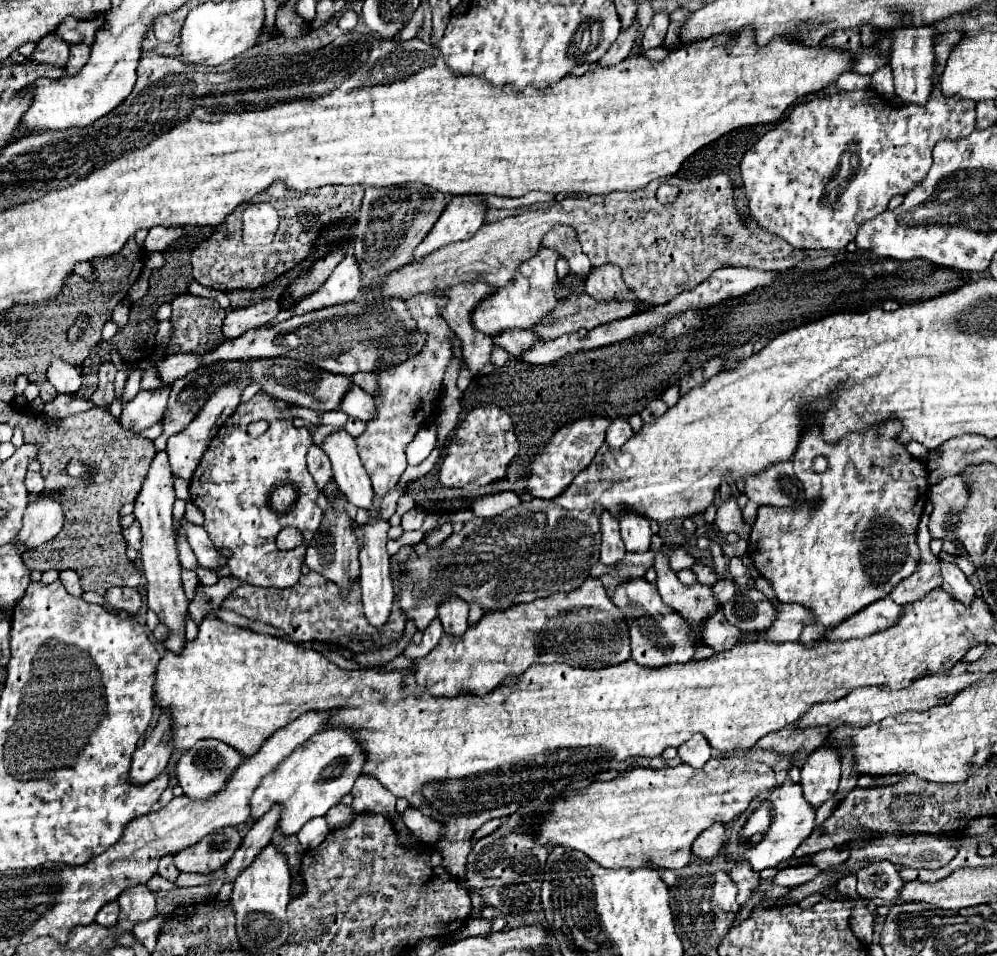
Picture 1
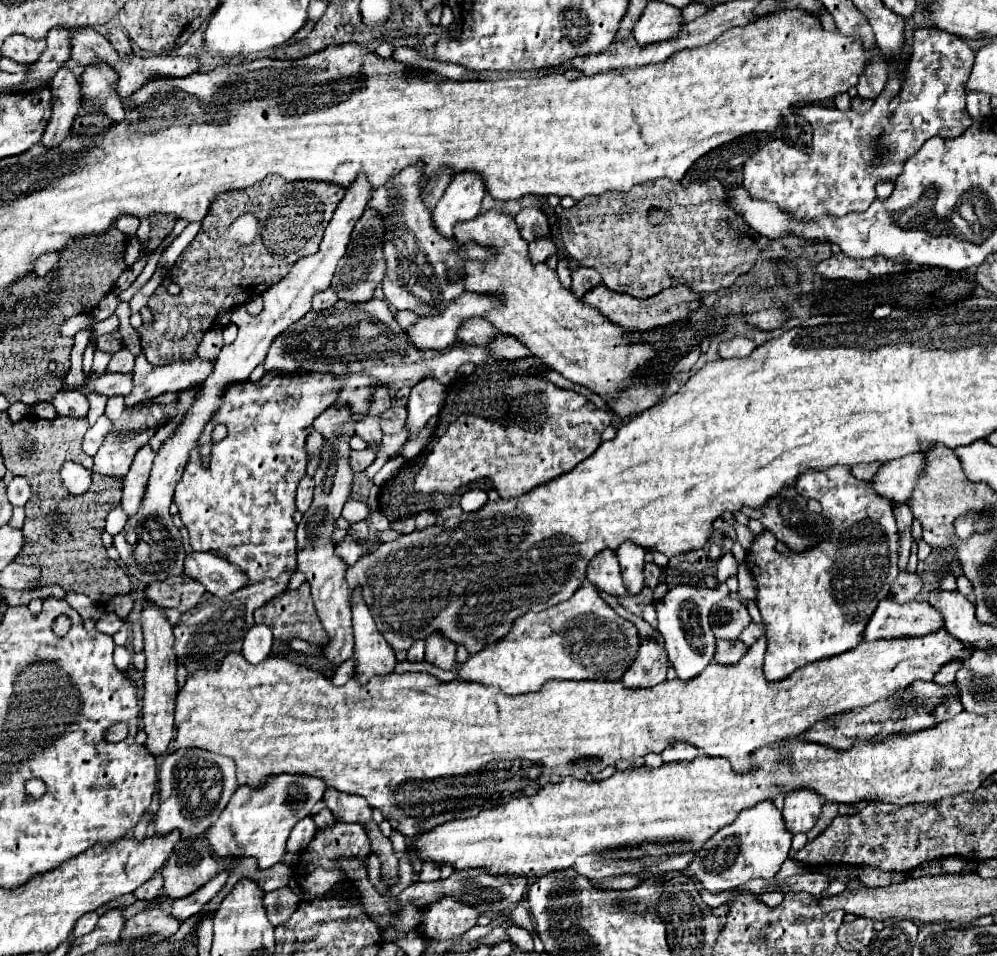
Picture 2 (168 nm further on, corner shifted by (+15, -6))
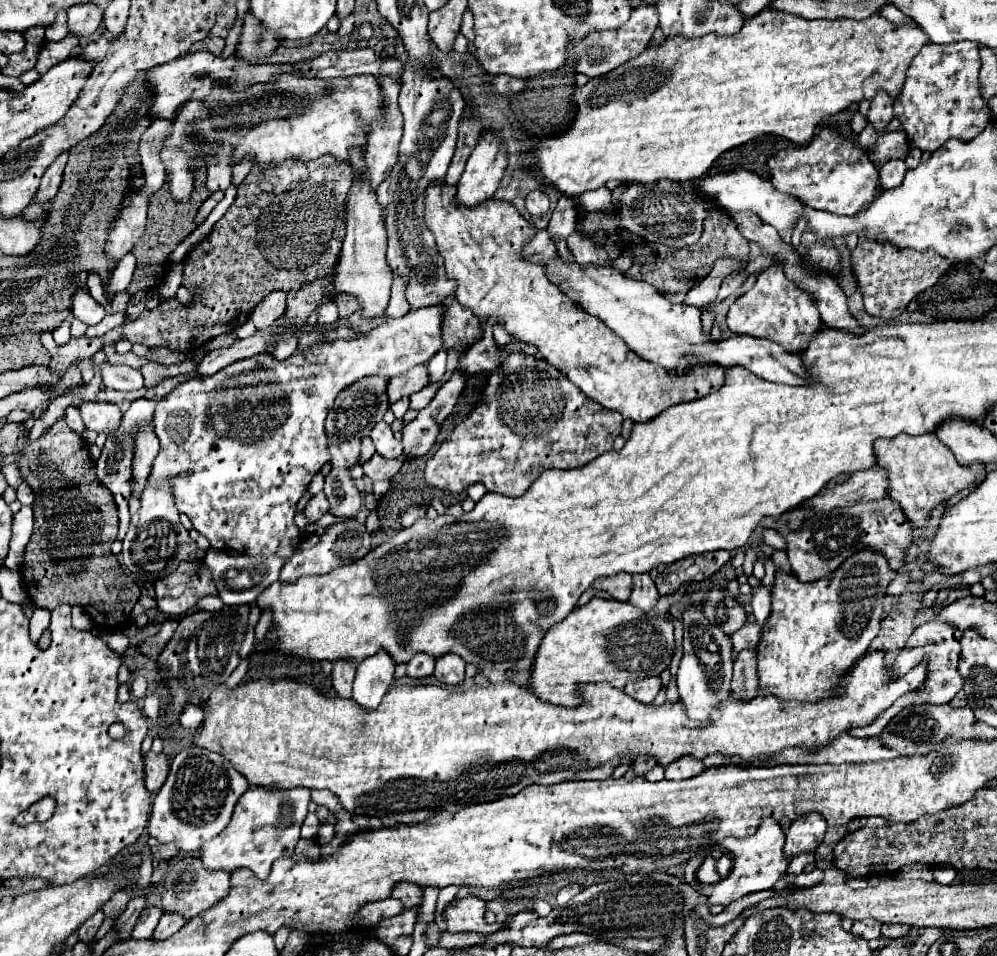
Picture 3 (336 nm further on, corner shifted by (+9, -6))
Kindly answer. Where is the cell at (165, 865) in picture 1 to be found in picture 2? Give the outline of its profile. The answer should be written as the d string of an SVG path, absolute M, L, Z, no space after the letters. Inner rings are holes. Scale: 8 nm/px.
M156 873L156 877L148 879L144 885L140 885L134 891L134 897L142 899L142 901L152 901L154 897L160 895L160 889L162 889L162 877L160 877L160 873Z

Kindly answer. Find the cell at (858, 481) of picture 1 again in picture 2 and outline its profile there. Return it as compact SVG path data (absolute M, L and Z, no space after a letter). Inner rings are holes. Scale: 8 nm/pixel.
M836 465L836 467L830 467L826 471L806 471L798 477L796 481L796 491L804 497L804 499L816 499L820 501L822 505L822 513L828 517L828 525L830 525L830 541L822 541L818 543L814 549L810 551L804 551L804 553L778 553L774 549L776 545L776 537L770 533L770 531L764 531L762 535L756 537L754 541L754 547L752 547L752 553L746 557L746 561L750 563L750 569L754 573L754 579L756 579L756 585L758 585L758 599L756 599L756 605L762 613L762 619L766 623L766 637L768 637L768 649L766 649L766 657L764 657L764 675L768 681L780 681L780 679L786 679L792 671L796 671L798 667L804 667L808 663L814 663L814 661L822 661L822 659L830 659L834 655L840 655L844 651L850 651L852 647L856 647L862 637L864 637L864 627L868 625L868 619L872 617L872 613L876 611L880 599L886 599L890 595L890 583L898 577L898 545L900 545L900 535L898 535L898 527L896 527L896 521L894 521L894 511L892 511L892 501L884 499L884 497L878 497L874 491L872 491L872 485L866 483L866 481L858 481L852 473L850 473L850 467L844 467L844 465Z

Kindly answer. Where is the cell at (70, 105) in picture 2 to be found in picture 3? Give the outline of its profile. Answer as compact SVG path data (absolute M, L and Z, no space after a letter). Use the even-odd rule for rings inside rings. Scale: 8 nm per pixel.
M62 151L54 163L50 163L50 167L46 169L46 173L42 175L42 181L40 181L40 193L38 197L42 201L48 201L48 199L54 199L56 193L58 193L58 187L62 183L62 173L64 173L64 167L66 167L66 161L68 161L68 151Z

